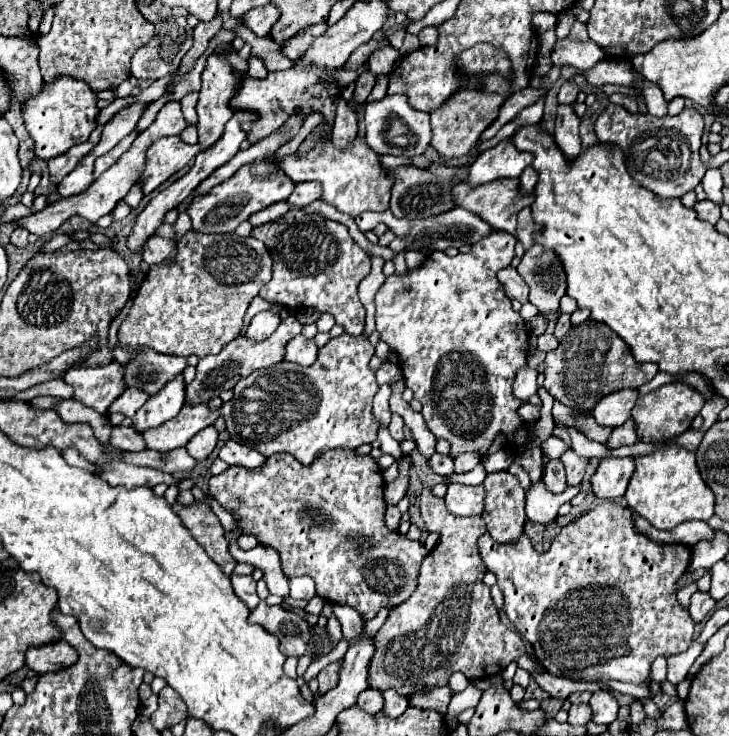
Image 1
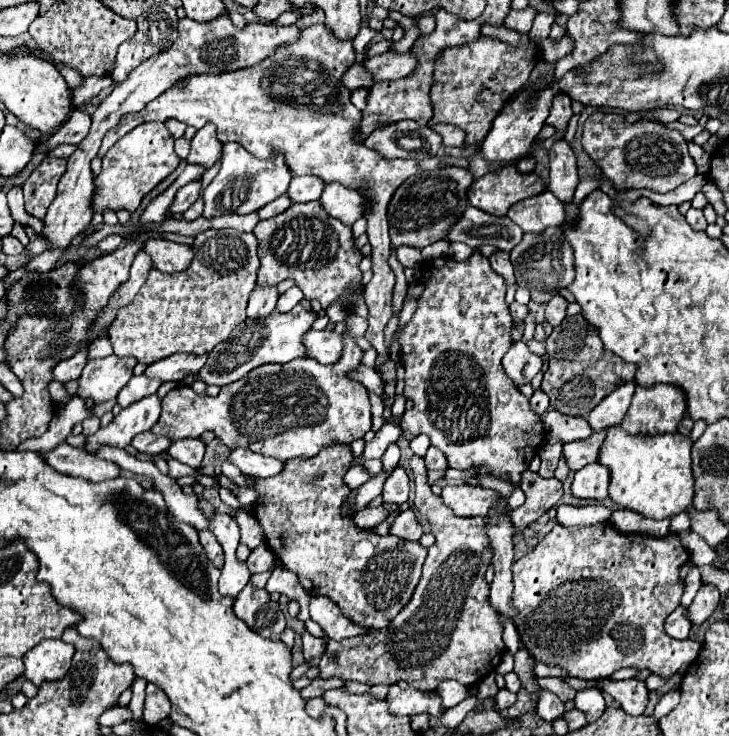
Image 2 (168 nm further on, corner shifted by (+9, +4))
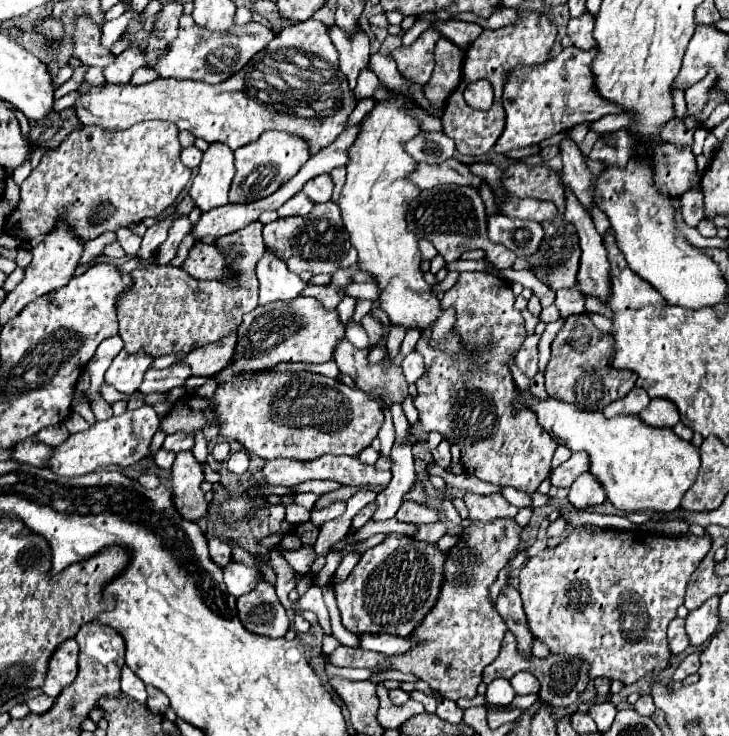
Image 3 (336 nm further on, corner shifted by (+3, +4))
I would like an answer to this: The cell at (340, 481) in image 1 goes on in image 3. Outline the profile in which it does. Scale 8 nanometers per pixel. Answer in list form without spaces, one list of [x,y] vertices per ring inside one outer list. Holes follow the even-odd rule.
[[[400,534],[400,542],[368,548],[350,576],[332,586],[344,628],[352,634],[386,632],[406,638],[438,598],[444,560],[446,554],[436,544],[420,542],[404,534]]]

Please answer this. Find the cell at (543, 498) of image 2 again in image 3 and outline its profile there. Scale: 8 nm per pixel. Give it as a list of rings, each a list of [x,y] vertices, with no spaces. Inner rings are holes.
[[[496,518],[486,524],[472,522],[464,528],[460,542],[446,552],[440,598],[436,600],[436,606],[432,606],[430,614],[424,616],[424,622],[408,636],[408,640],[414,642],[408,652],[386,656],[362,648],[338,646],[328,660],[334,666],[368,670],[388,662],[388,670],[410,672],[428,682],[432,690],[440,690],[450,700],[474,698],[476,688],[482,682],[484,668],[496,660],[504,634],[508,632],[506,622],[492,606],[490,586],[496,582],[498,572],[510,562],[510,558],[524,552],[522,530],[524,528],[512,518]]]

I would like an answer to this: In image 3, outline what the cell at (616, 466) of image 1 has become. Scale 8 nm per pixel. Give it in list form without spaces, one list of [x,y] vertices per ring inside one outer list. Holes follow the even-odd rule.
[[[584,472],[582,476],[578,476],[574,480],[574,484],[570,486],[570,494],[568,500],[576,506],[576,508],[584,508],[584,506],[596,506],[602,504],[606,500],[604,488],[600,486],[600,482],[596,482],[596,478],[592,478],[592,474]]]

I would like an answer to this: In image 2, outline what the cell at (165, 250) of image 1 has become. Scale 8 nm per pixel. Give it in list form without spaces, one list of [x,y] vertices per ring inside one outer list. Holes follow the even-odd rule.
[[[148,240],[144,250],[154,258],[154,268],[162,272],[182,272],[190,266],[194,258],[190,246],[168,240]]]

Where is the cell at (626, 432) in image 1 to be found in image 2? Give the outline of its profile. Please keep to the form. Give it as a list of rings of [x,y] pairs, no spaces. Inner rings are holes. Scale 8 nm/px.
[[[606,430],[602,432],[594,432],[590,438],[586,440],[576,440],[576,442],[568,442],[564,444],[564,458],[566,464],[572,472],[578,472],[580,468],[596,462],[598,458],[598,446],[602,444],[602,434],[606,434]]]

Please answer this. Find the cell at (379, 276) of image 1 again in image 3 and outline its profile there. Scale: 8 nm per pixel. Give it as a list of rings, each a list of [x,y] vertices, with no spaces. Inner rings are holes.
[[[336,168],[330,172],[332,180],[334,180],[334,194],[332,194],[332,200],[338,202],[340,200],[340,194],[342,194],[342,188],[346,184],[346,168]]]

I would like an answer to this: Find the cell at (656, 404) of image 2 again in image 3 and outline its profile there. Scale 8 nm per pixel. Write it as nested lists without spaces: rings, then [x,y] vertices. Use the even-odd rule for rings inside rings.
[[[666,398],[650,400],[650,404],[638,416],[640,420],[644,420],[644,424],[654,428],[662,428],[662,426],[674,428],[680,422],[680,414],[676,406],[672,406],[672,402],[668,402]]]

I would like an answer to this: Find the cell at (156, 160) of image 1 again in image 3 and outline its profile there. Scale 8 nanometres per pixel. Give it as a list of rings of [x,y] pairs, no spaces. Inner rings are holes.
[[[148,120],[114,134],[104,132],[98,126],[80,126],[70,132],[60,146],[46,150],[40,164],[22,182],[20,202],[6,218],[4,232],[28,242],[40,234],[48,234],[54,226],[52,222],[56,222],[56,218],[64,218],[82,240],[90,240],[106,230],[114,232],[118,226],[140,222],[146,216],[156,218],[176,200],[190,180],[190,168],[180,162],[180,150],[178,128],[172,126],[172,122]]]

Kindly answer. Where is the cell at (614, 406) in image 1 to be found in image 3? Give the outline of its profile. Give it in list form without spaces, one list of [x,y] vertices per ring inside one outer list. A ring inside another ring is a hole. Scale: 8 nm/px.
[[[634,386],[634,388],[630,390],[630,394],[626,394],[624,398],[614,400],[612,404],[608,404],[608,406],[602,410],[602,414],[604,414],[606,418],[618,416],[618,414],[632,414],[632,416],[636,416],[636,414],[640,414],[640,412],[648,406],[648,402],[650,402],[650,396],[648,396],[642,388]]]

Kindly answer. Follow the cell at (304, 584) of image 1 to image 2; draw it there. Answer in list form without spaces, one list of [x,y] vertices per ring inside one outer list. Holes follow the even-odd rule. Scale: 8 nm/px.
[[[260,544],[258,548],[252,550],[252,554],[246,560],[246,566],[252,574],[256,572],[266,572],[274,564],[274,554],[266,544]]]

